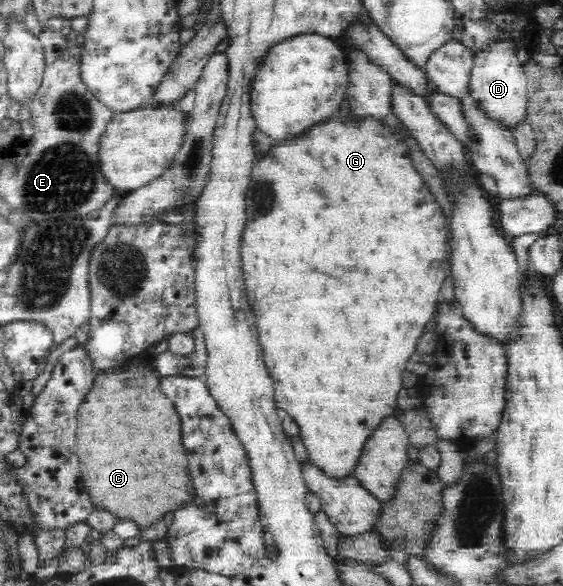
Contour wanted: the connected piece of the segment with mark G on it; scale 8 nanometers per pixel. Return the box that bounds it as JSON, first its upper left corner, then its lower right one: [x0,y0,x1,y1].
[239,114,448,476]

